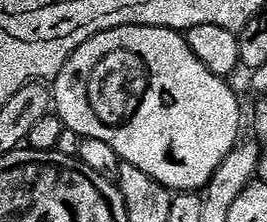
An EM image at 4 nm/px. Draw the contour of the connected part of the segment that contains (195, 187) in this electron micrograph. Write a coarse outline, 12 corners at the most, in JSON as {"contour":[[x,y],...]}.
{"contour":[[118,25],[52,81],[65,128],[202,191],[242,109],[177,29]]}

